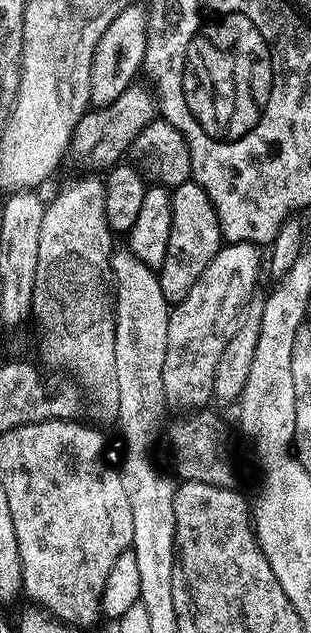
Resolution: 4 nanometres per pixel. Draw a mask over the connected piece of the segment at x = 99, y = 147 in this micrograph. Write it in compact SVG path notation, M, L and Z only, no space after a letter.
M140 85L123 89L115 101L106 107L93 107L75 125L73 139L69 142L68 158L77 162L78 172L105 173L116 167L126 157L129 146L149 130L149 123L155 117L155 101L150 90Z

